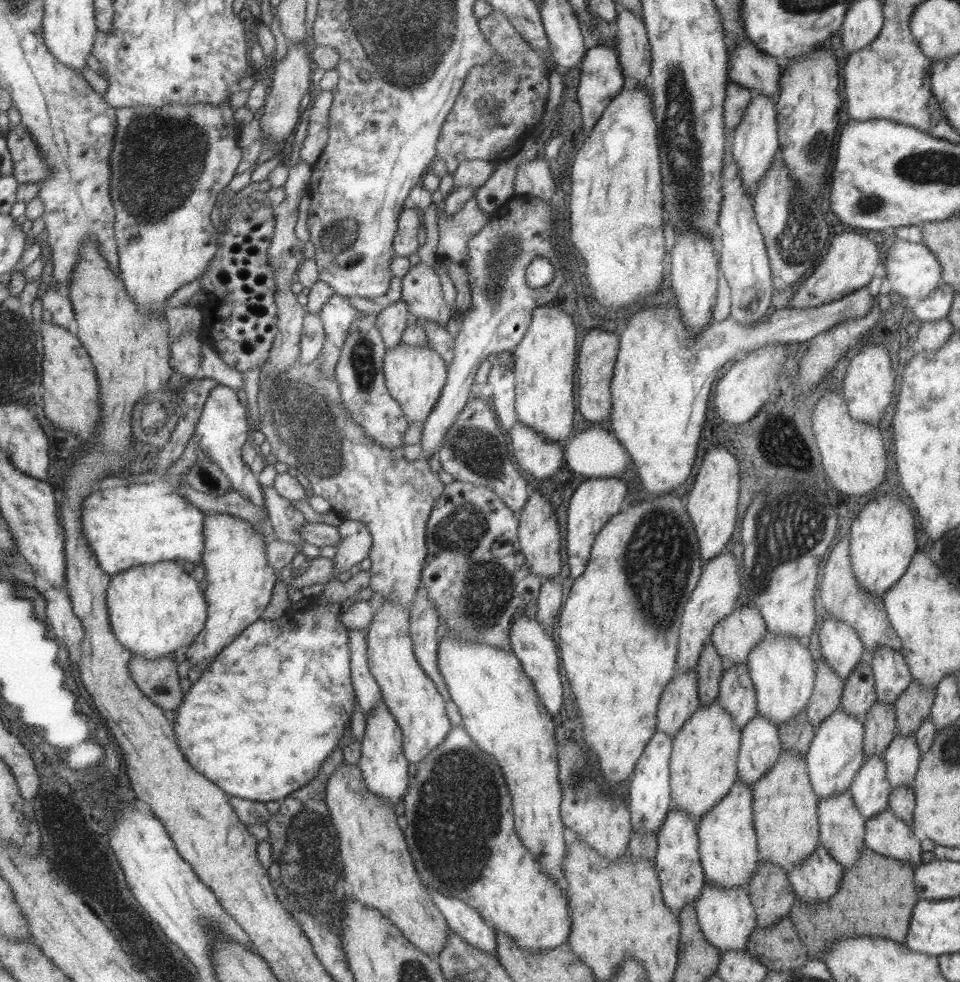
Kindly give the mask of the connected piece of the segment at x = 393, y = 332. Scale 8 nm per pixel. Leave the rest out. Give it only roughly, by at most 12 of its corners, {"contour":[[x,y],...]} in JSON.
{"contour":[[398,299],[376,314],[385,349],[400,343],[409,318]]}

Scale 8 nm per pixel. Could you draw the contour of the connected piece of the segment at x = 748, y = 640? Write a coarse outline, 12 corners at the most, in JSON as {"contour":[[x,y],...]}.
{"contour":[[741,602],[709,640],[722,660],[745,663],[766,633],[761,614]]}

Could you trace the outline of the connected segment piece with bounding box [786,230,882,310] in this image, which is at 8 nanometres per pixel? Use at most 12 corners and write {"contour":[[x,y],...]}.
{"contour":[[837,234],[786,307],[839,300],[871,282],[880,246]]}

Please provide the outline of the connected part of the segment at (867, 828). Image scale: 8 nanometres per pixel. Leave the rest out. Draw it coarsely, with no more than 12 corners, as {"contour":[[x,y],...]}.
{"contour":[[887,808],[864,821],[863,844],[915,868],[911,826]]}

